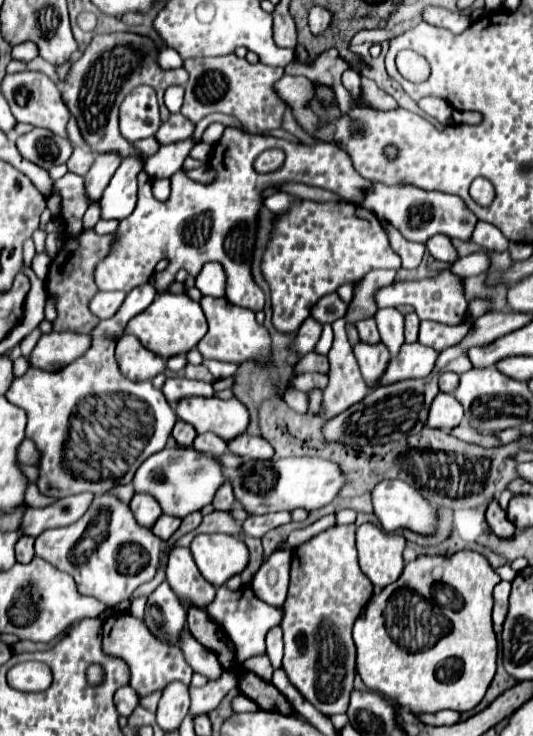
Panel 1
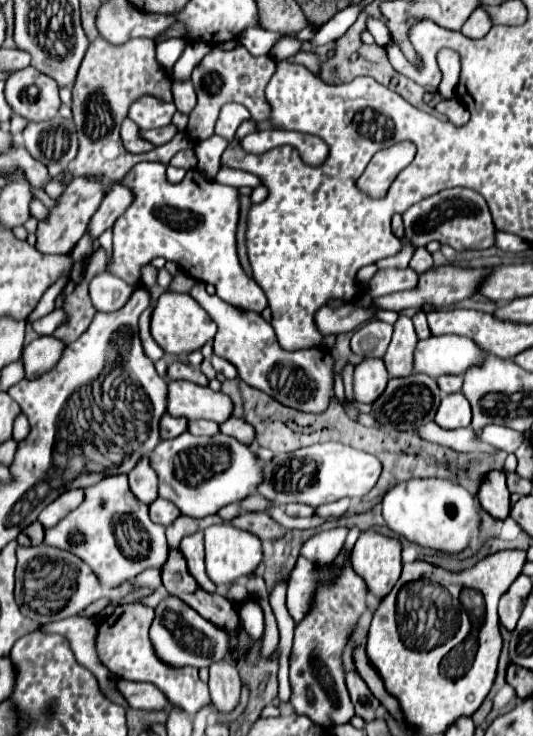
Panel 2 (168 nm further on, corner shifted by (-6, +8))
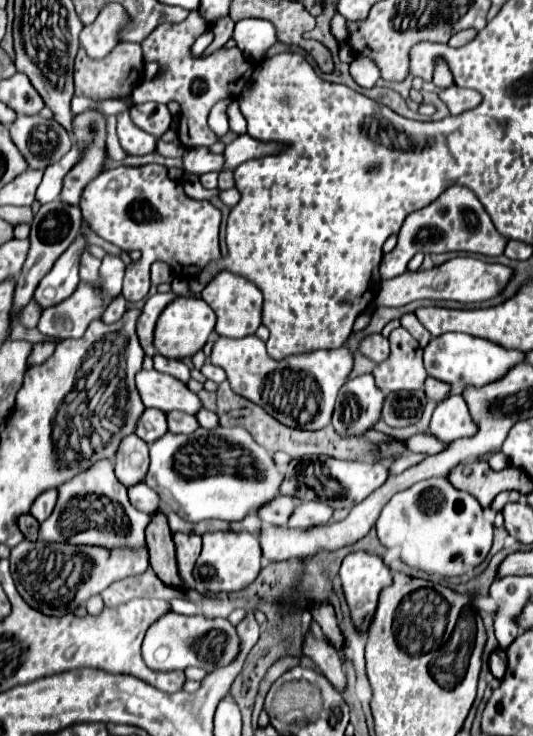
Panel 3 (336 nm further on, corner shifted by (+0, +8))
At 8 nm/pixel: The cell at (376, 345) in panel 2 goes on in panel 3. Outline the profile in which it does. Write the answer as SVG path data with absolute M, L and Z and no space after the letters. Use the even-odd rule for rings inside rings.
M371 333L361 339L359 353L371 359L373 363L381 363L389 355L389 341L381 333Z

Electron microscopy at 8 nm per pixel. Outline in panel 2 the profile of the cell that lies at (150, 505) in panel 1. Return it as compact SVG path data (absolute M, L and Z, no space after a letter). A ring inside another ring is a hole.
M141 457L129 473L129 487L139 501L149 505L157 497L157 473L151 469L149 459Z

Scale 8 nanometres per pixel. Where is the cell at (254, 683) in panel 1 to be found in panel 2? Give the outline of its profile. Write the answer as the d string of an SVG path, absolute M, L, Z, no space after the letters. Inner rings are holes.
M169 549L169 557L161 569L163 585L169 595L179 597L191 609L195 609L201 617L215 621L215 625L225 625L229 633L235 633L239 627L239 617L231 605L231 601L217 593L203 591L197 581L187 571L185 557L179 549Z

